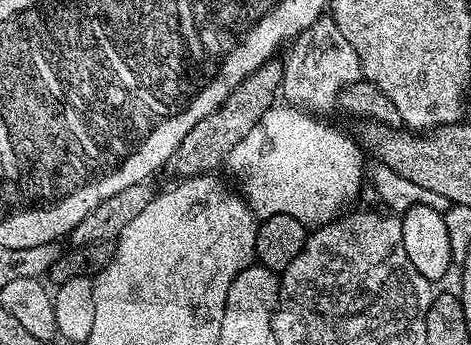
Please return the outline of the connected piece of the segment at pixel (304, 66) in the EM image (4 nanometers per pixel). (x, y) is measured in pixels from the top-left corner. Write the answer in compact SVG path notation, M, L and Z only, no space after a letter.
M324 16L312 24L305 33L294 39L291 51L283 62L281 98L284 103L298 106L304 112L323 112L339 101L339 95L349 84L363 78L363 69L357 52L337 28L335 19Z

